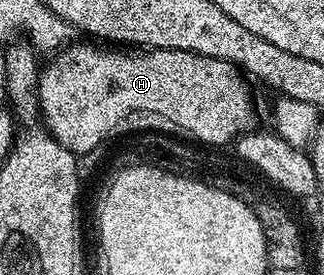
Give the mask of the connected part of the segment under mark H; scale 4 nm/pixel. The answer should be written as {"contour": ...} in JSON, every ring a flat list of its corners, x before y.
{"contour":[[72,43,58,50,48,60,52,61,48,65,44,64,39,71,39,111,42,124,57,139,57,143,61,143,61,147,65,147,70,153,78,155,104,144,103,136,118,121,123,121,134,113,156,113,157,116,172,121,177,128,184,129,189,136,204,141,199,143,207,147,230,146,235,138,256,128,255,101,247,86,248,78,238,65,180,49,124,51,119,47,91,44,95,45]]}

